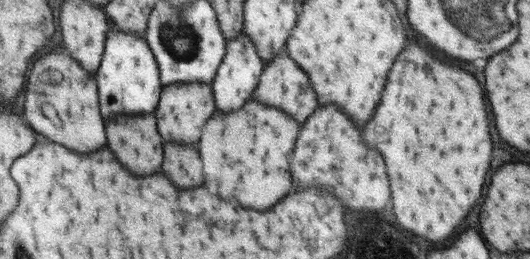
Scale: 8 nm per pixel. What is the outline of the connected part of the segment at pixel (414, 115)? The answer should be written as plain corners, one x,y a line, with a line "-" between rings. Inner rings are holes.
409,42
395,60
381,102
375,110
369,126
365,126
365,142
377,148
385,162
391,180
393,212
403,230
409,230
431,242
445,242
475,206
483,194
487,170
491,166
491,132
485,110
485,94
481,84
467,70
437,58
429,48

